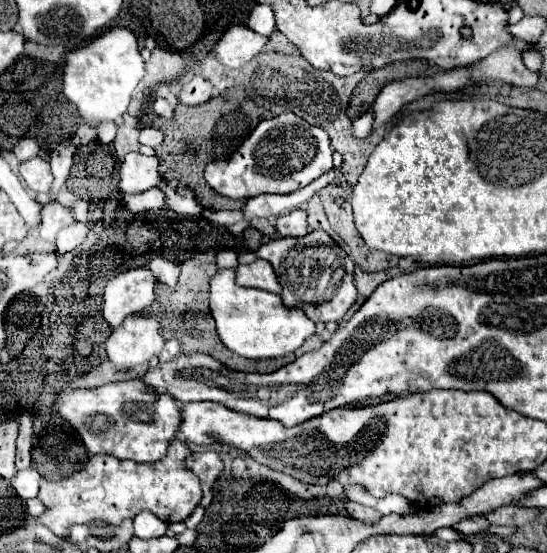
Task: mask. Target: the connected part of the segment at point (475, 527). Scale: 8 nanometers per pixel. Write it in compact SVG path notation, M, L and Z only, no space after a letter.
M467 518L467 520L459 522L459 524L455 524L455 530L463 532L463 534L477 536L477 534L485 534L489 530L489 526L491 524L485 518Z

